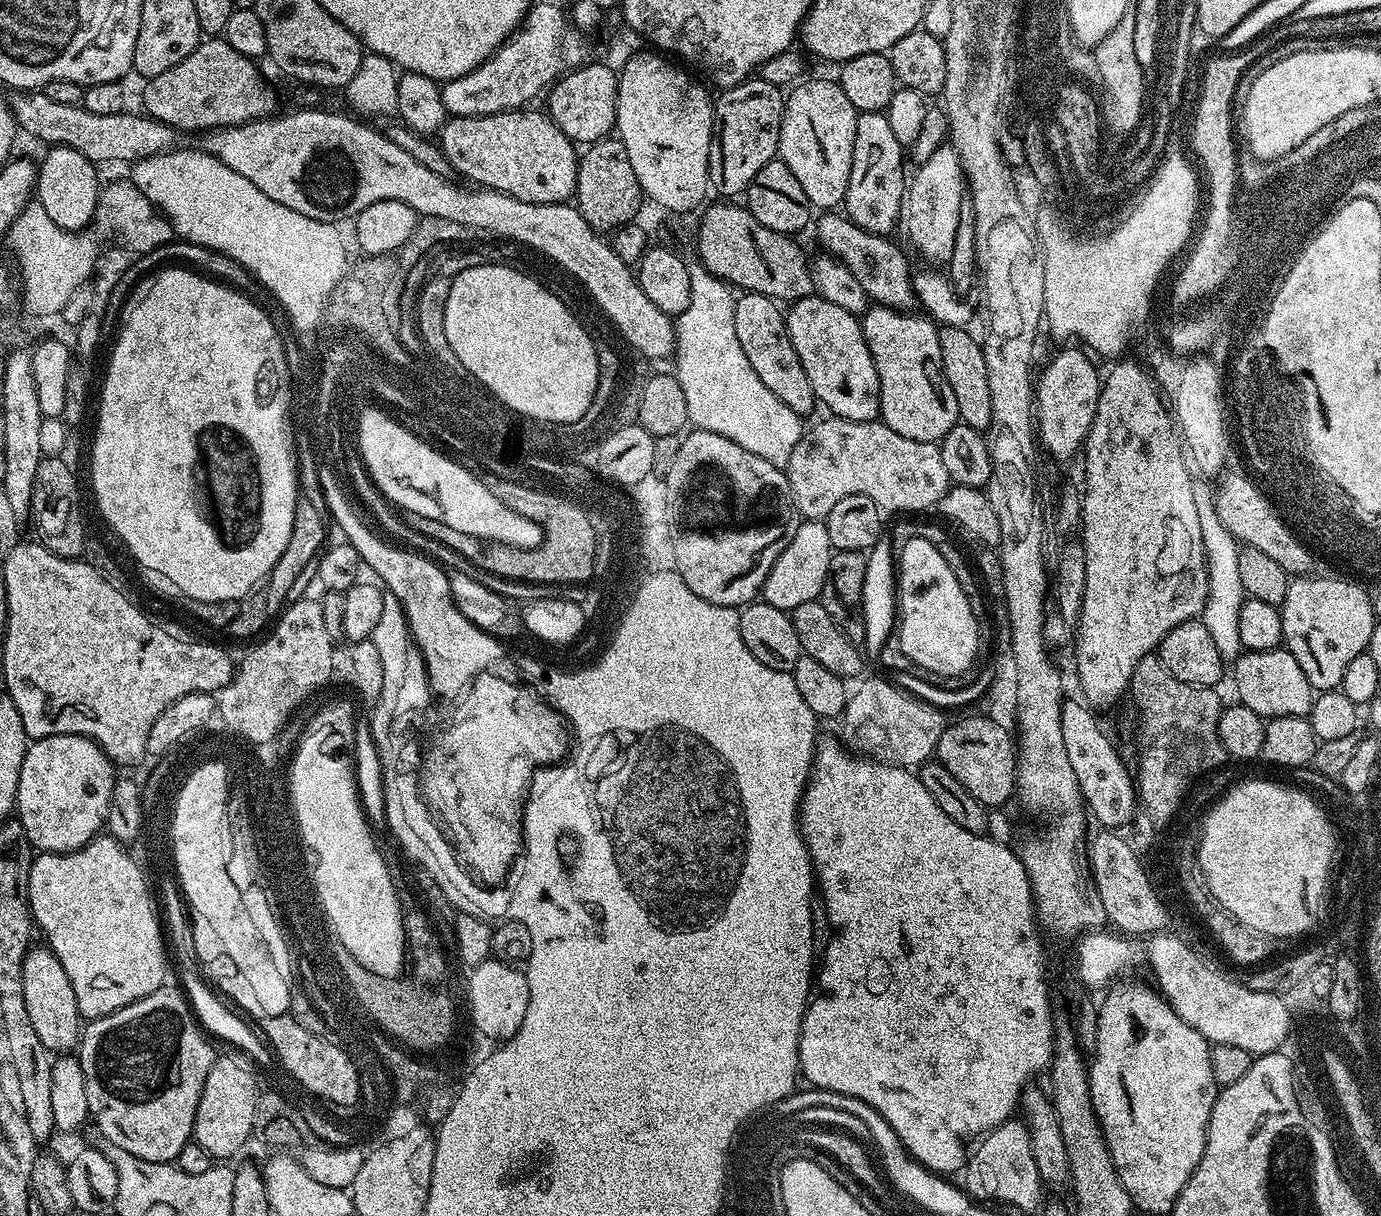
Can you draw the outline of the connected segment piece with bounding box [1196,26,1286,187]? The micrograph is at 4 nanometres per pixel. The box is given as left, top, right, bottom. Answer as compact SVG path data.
M1280 26L1274 27L1257 37L1254 41L1254 47L1244 47L1239 51L1229 51L1227 54L1221 54L1222 56L1216 56L1204 68L1202 83L1205 85L1205 90L1202 98L1198 100L1199 119L1196 120L1196 148L1199 148L1200 157L1204 161L1204 165L1207 165L1207 173L1212 174L1212 183L1217 187L1221 183L1233 181L1237 177L1236 159L1238 157L1238 149L1236 150L1236 140L1238 144L1238 136L1234 131L1234 108L1232 112L1232 103L1235 101L1237 103L1238 100L1239 80L1242 78L1244 71L1256 60L1257 56L1262 56L1268 51L1274 50L1285 39L1285 29Z

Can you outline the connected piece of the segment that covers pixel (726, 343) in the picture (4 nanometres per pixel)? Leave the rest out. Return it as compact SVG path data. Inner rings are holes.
M699 262L691 265L690 306L674 320L674 375L682 386L682 394L686 394L688 419L695 427L722 434L722 438L738 442L742 450L784 466L806 428L800 425L803 424L800 415L762 386L762 378L754 374L754 366L750 366L750 358L746 358L734 330L735 305L736 296L728 281L719 280Z

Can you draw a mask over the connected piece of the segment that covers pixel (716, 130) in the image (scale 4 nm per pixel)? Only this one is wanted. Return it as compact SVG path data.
M749 78L736 84L733 88L725 88L717 95L714 100L714 119L712 121L712 145L710 146L710 162L708 163L708 183L713 189L716 188L721 192L721 197L736 198L736 195L747 193L750 182L754 178L754 174L758 174L758 170L762 170L762 166L766 166L766 162L777 159L778 149L780 147L780 123L784 117L784 101L785 93L782 91L781 85L771 84L763 78Z

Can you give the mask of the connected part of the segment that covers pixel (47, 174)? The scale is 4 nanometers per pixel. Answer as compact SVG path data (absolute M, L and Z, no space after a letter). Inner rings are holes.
M52 146L45 152L44 161L38 164L35 199L58 226L71 232L87 229L95 221L96 203L100 201L102 179L96 173L97 165L73 148Z

